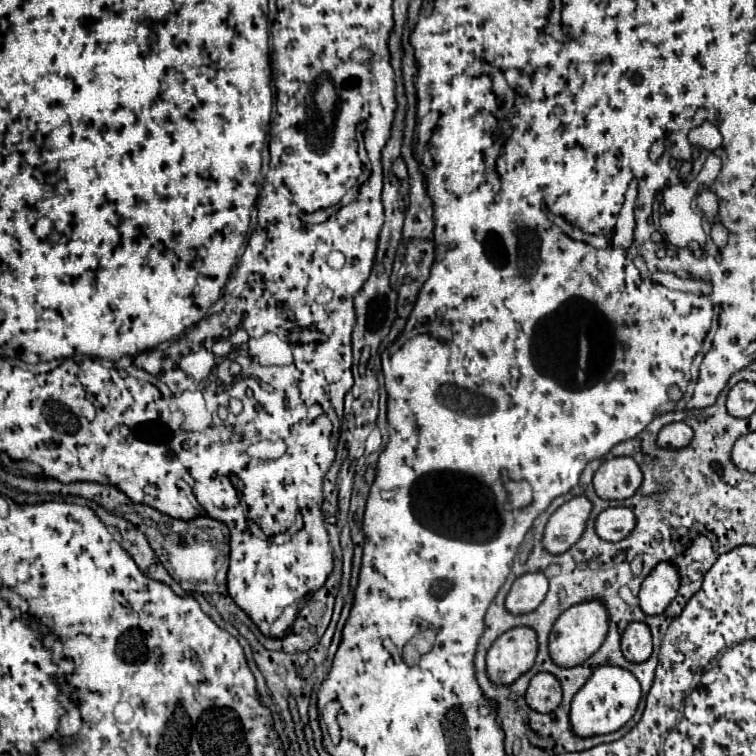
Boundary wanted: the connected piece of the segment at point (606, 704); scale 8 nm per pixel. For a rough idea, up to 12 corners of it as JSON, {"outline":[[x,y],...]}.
{"outline":[[598,667],[572,699],[580,737],[620,729],[642,695],[630,671]]}

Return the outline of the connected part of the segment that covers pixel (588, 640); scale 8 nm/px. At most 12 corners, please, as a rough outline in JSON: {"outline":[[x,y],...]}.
{"outline":[[598,599],[570,607],[548,637],[558,667],[600,649],[608,611]]}

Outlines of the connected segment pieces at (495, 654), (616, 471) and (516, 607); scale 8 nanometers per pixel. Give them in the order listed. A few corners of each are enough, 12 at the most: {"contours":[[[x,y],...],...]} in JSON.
{"contours":[[[530,627],[500,635],[486,655],[488,679],[510,685],[536,659]],[[632,457],[604,461],[594,473],[600,499],[628,499],[642,485]],[[542,571],[514,581],[504,607],[530,613],[544,601],[548,577]]]}

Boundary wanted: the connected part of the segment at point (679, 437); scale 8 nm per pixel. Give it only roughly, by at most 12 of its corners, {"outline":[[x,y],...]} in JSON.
{"outline":[[686,423],[660,429],[656,443],[680,449],[692,441],[694,431]]}

